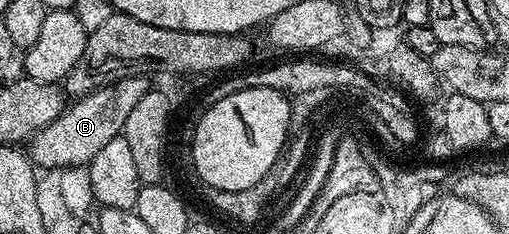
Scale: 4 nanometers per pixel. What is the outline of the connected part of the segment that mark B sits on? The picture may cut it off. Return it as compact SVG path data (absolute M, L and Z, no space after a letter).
M142 73L129 75L120 81L112 82L108 86L94 90L88 95L79 96L70 106L63 110L61 117L54 124L56 135L46 139L47 168L85 168L112 141L126 128L128 116L133 106L152 89L149 76Z

